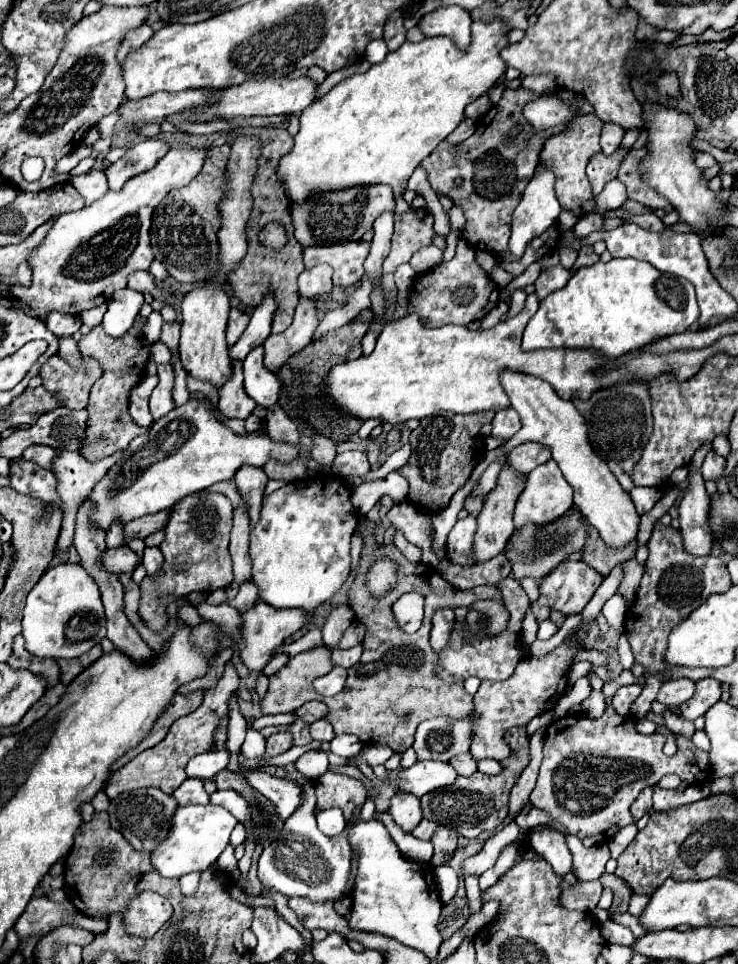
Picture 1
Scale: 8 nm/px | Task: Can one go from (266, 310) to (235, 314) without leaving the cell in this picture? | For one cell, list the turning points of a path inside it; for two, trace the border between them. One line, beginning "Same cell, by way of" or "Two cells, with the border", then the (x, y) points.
Two cells, with the border (229, 347), (235, 345), (238, 342), (238, 339), (241, 339), (242, 333), (244, 333), (246, 327), (248, 326), (248, 323), (250, 322), (251, 315)

